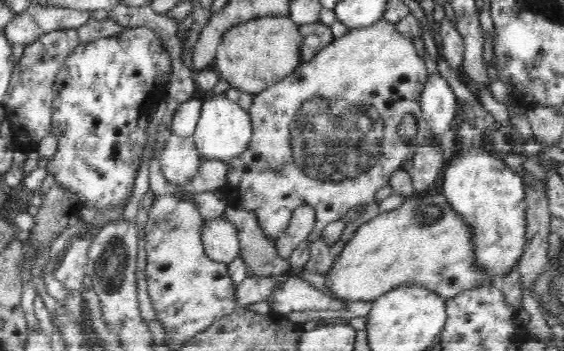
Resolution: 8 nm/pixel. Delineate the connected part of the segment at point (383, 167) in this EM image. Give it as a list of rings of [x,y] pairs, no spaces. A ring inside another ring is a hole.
[[[383,19],[381,22],[375,23],[373,26],[367,28],[356,28],[353,30],[349,29],[349,31],[347,31],[343,36],[336,38],[329,46],[326,46],[322,51],[320,51],[320,53],[310,63],[298,66],[294,70],[293,74],[288,75],[288,77],[282,79],[281,82],[275,83],[273,86],[268,87],[268,89],[265,89],[260,93],[253,94],[253,102],[247,111],[253,119],[253,141],[250,144],[249,150],[245,151],[242,157],[236,158],[234,161],[227,163],[228,166],[230,166],[228,189],[236,189],[234,193],[236,193],[238,197],[234,197],[234,199],[238,199],[237,208],[252,211],[265,239],[276,243],[276,241],[278,241],[278,239],[285,233],[288,223],[290,223],[292,213],[294,213],[298,207],[313,207],[314,210],[316,210],[316,222],[312,232],[307,238],[310,257],[308,257],[308,261],[304,265],[304,268],[319,274],[326,272],[326,269],[330,267],[331,263],[334,263],[334,259],[336,259],[339,253],[342,252],[342,249],[346,246],[347,241],[354,236],[356,229],[358,229],[358,227],[360,227],[363,223],[370,221],[370,219],[373,219],[375,216],[382,213],[380,211],[380,204],[382,202],[376,199],[376,193],[378,193],[381,188],[390,185],[394,172],[403,170],[404,162],[413,159],[418,147],[424,143],[424,139],[425,141],[428,141],[426,140],[426,135],[430,135],[431,127],[428,125],[428,122],[423,116],[421,110],[421,97],[422,94],[424,94],[425,87],[428,86],[429,77],[430,75],[426,70],[424,59],[418,55],[418,51],[414,48],[412,40],[409,37],[402,35],[400,27],[397,27],[396,23]],[[406,117],[416,118],[419,127],[417,136],[413,139],[413,144],[410,145],[406,145],[404,140],[402,140],[402,136],[399,134],[400,124]],[[342,147],[346,147],[350,155],[342,155],[344,150]],[[358,207],[362,207],[362,211],[358,213],[358,217],[356,217],[356,219],[352,219],[352,221],[348,221],[348,223],[345,223],[346,226],[340,239],[338,239],[336,243],[328,245],[322,236],[324,227],[326,227],[326,225],[330,225],[330,223],[334,223],[335,221],[342,221],[342,219],[344,219],[350,211],[356,211]]]

